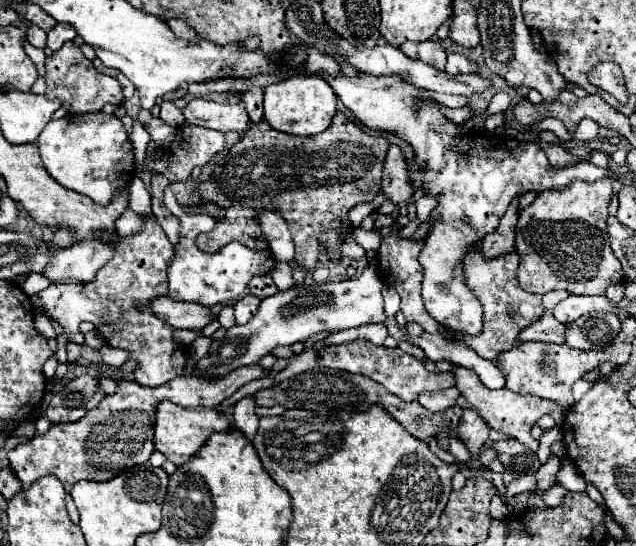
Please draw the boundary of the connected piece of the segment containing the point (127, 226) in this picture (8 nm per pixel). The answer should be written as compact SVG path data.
M127 208L125 214L115 222L117 240L121 240L121 238L125 238L125 236L129 236L129 234L137 234L143 222L145 222L143 218L139 218L135 212L131 212L131 210Z

